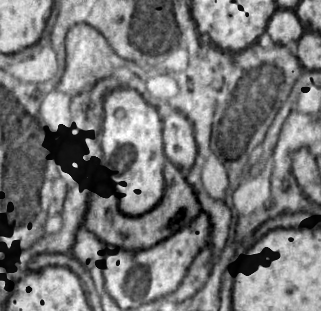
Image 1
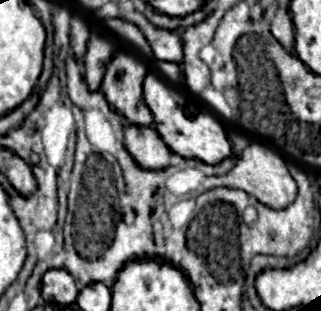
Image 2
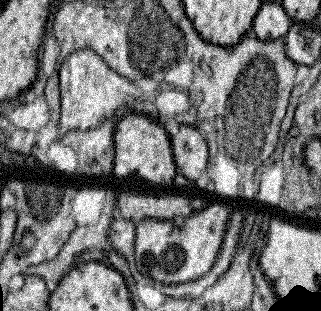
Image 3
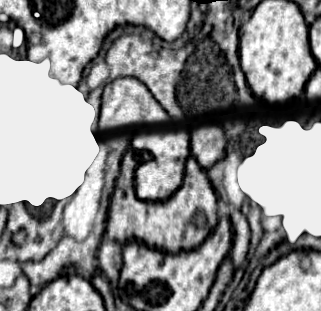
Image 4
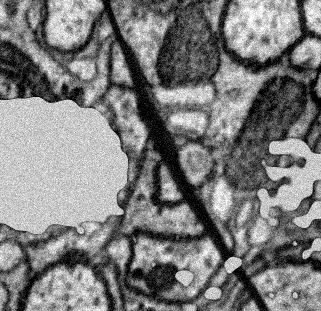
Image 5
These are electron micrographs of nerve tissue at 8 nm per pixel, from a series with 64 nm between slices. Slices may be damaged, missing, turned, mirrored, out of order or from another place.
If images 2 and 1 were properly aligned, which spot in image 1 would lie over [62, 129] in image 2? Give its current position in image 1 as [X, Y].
[251, 189]

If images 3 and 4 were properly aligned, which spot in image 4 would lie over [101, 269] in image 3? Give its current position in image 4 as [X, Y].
[81, 287]

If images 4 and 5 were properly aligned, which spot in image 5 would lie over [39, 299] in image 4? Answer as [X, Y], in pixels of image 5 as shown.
[36, 283]

